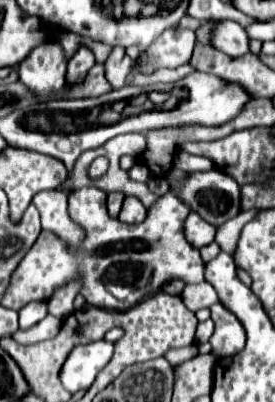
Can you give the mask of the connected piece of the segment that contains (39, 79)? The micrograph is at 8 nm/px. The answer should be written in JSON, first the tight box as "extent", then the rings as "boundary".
{"extent":[19,43,65,99],"boundary":[[[45,43],[19,63],[19,81],[39,99],[57,95],[65,87],[65,57],[57,43]]]}

